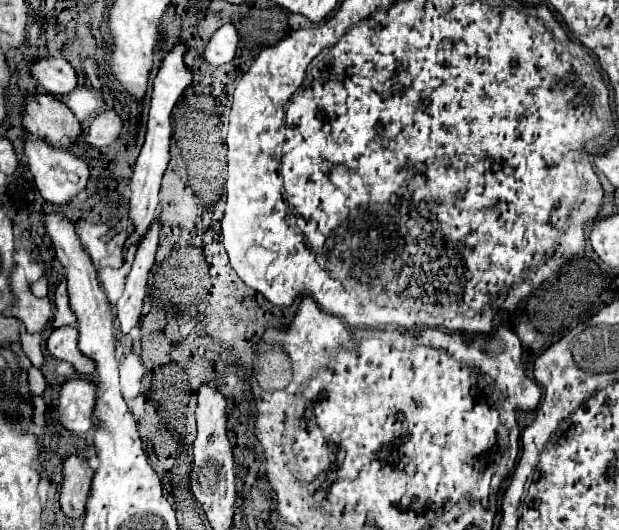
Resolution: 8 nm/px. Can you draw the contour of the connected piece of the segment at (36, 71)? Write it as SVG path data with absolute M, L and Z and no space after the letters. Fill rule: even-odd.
M62 55L36 59L30 67L30 77L52 95L66 95L76 87L76 73Z

